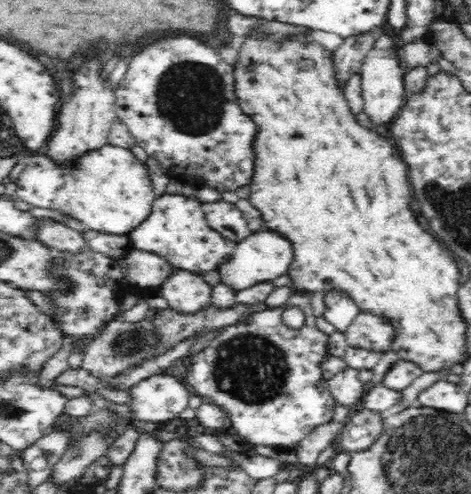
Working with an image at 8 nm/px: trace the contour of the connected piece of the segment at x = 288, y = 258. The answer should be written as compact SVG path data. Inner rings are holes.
M262 228L260 232L252 233L244 240L236 242L235 251L228 256L228 260L218 268L221 282L234 292L250 288L258 283L274 280L288 275L295 262L295 252L290 240L275 229Z

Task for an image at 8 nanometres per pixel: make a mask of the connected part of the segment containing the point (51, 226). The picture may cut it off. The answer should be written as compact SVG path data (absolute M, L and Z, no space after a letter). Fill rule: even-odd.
M35 218L34 221L38 219L40 222L38 222L37 240L46 247L68 252L80 252L81 249L88 247L84 237L64 223L46 218Z

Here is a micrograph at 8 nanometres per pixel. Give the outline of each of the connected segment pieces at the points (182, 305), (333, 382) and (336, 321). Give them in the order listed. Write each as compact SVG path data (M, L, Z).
M180 269L176 276L159 286L159 292L168 301L170 309L185 315L195 315L213 306L212 286L202 277L198 273Z
M352 367L327 379L327 383L334 401L348 408L357 409L366 394L364 382L358 378L358 370Z
M336 288L325 292L323 300L325 302L323 317L334 325L338 332L344 333L360 312L359 305L347 292Z

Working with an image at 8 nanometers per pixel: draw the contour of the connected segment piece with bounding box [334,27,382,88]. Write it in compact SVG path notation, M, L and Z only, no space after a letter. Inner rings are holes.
M374 27L368 32L360 32L360 34L352 34L350 38L344 40L344 44L334 52L334 60L336 60L336 75L339 82L342 82L344 88L345 83L354 75L361 72L362 60L372 44L382 32L382 27Z

